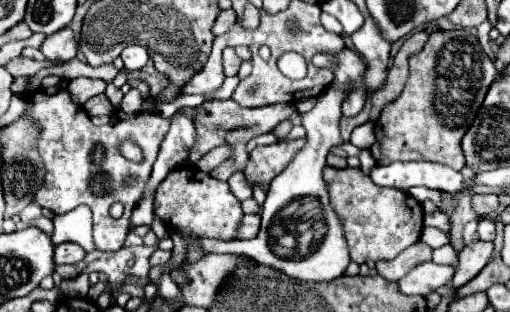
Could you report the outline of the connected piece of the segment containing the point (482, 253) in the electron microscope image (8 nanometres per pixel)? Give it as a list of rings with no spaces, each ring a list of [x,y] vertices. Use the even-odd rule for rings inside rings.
[[[471,242],[467,244],[461,252],[459,252],[459,262],[457,262],[457,270],[453,276],[453,286],[461,288],[463,284],[467,284],[469,280],[473,280],[489,262],[493,252],[493,242]]]

